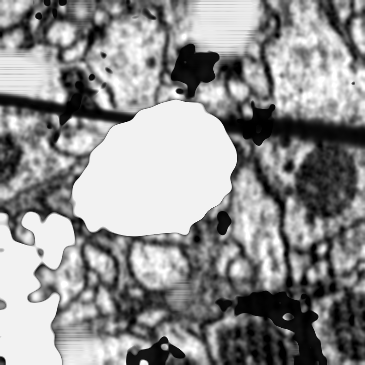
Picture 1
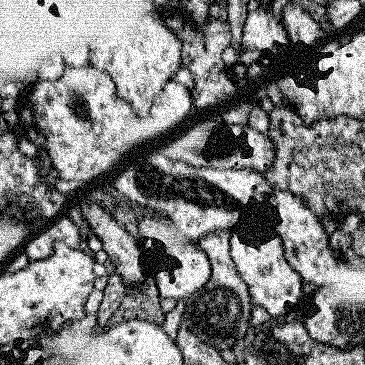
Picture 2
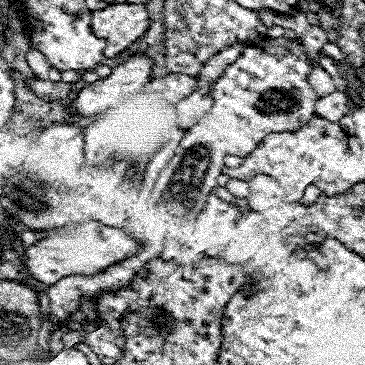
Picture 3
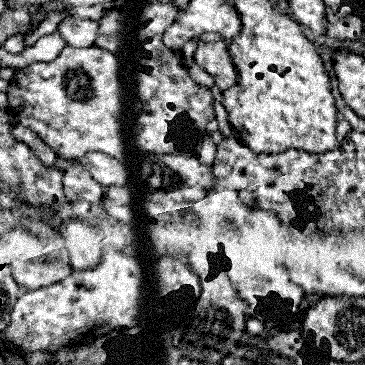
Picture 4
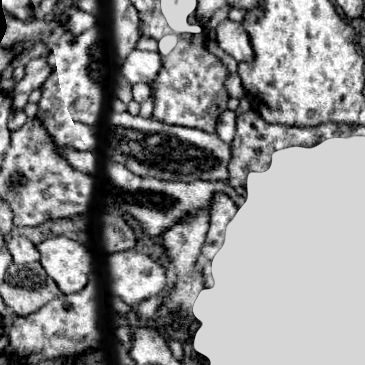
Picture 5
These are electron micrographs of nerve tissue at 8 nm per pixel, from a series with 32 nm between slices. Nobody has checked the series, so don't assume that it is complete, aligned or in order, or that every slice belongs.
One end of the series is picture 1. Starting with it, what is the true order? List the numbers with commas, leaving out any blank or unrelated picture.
1, 5, 3, 4, 2

